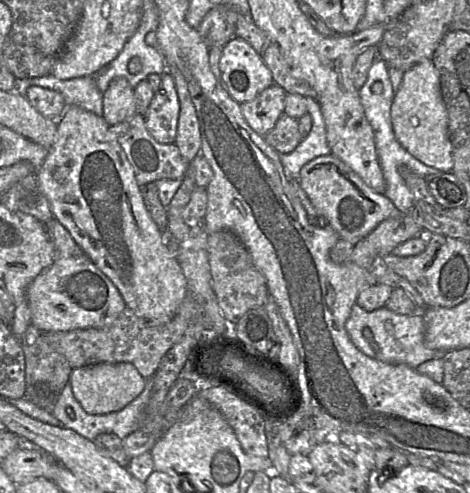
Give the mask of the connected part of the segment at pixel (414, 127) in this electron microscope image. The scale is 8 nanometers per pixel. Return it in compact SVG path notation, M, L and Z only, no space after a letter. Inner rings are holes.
M430 59L403 72L401 85L394 94L390 116L395 138L408 153L441 172L452 171L448 114L442 97L439 73Z

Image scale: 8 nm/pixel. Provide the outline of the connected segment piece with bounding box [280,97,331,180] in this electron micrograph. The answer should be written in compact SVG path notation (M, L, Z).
M304 98L307 113L312 118L312 128L306 138L292 152L280 155L280 162L288 180L290 178L298 180L301 168L311 160L331 154L326 140L326 127L320 106L314 98Z

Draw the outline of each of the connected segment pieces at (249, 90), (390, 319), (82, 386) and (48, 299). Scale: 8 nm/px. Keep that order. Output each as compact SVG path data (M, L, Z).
M233 38L222 48L219 70L222 84L239 104L252 101L262 91L274 85L272 73L267 65L255 49L241 38Z
M356 303L352 306L345 329L352 343L365 355L387 364L400 363L403 355L421 355L425 351L425 326L422 311L412 315L399 315L386 307L367 312Z
M122 362L72 369L69 383L75 399L85 412L91 415L104 415L123 409L137 398L145 387L146 379L140 375L133 364Z
M54 218L44 224L54 244L54 261L27 288L31 324L42 332L101 328L111 324L126 307L116 286L96 267L58 220Z

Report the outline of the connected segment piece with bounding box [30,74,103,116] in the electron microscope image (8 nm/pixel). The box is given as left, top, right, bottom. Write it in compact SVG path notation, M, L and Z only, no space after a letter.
M97 74L70 80L47 75L31 78L30 84L61 93L68 107L78 106L98 116L103 114L103 93L97 86Z

